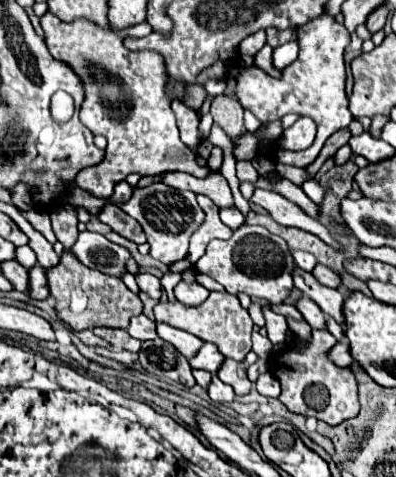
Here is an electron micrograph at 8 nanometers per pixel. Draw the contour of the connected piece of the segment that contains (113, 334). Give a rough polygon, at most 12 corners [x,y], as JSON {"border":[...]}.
{"border":[[93,328],[99,338],[111,346],[139,352],[141,342],[127,330]]}

